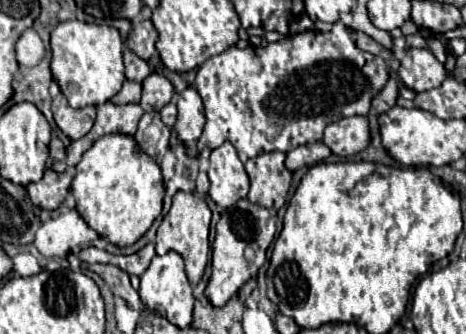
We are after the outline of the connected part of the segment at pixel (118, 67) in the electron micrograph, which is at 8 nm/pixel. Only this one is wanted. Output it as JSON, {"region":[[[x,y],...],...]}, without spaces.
{"region":[[[67,20],[51,32],[51,72],[71,108],[105,104],[121,90],[125,82],[121,48],[121,36],[111,26]]]}

